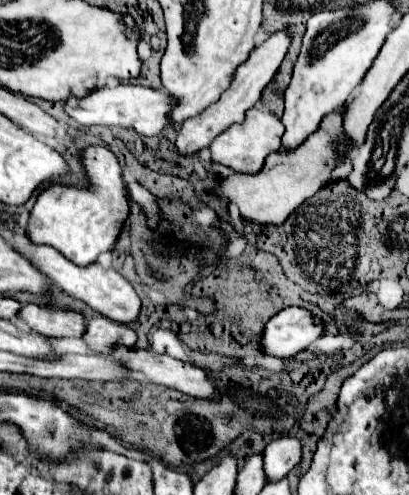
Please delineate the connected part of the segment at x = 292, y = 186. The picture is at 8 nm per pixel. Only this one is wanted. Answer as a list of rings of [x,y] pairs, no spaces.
[[[341,109],[335,113],[329,113],[321,127],[309,135],[309,139],[299,145],[295,151],[283,151],[283,153],[271,153],[265,159],[265,165],[255,175],[239,175],[233,173],[227,179],[219,181],[217,187],[213,187],[209,193],[215,195],[223,205],[237,205],[239,213],[245,221],[257,223],[257,225],[283,225],[285,219],[309,197],[313,197],[329,179],[331,171],[337,167],[337,153],[333,143],[339,139],[345,139],[345,133],[341,131]]]

